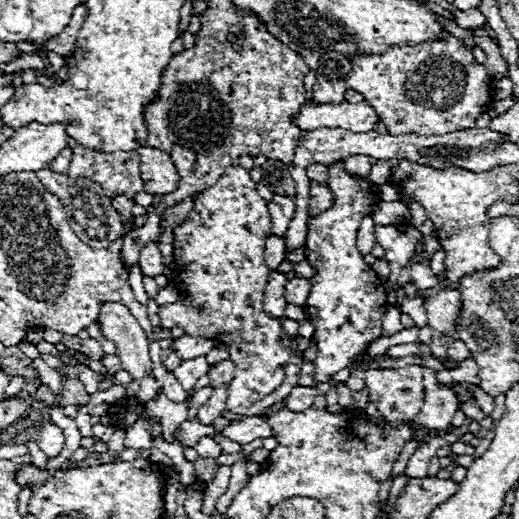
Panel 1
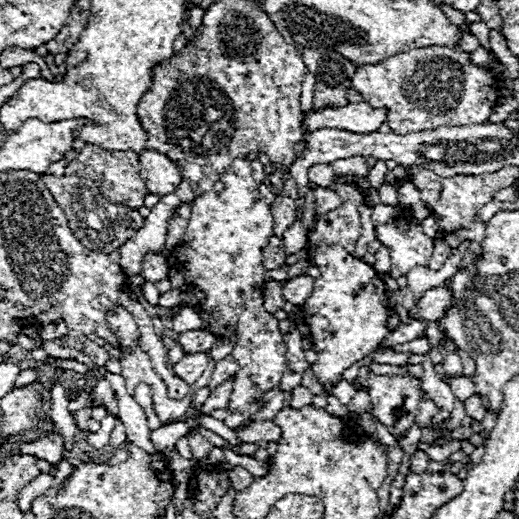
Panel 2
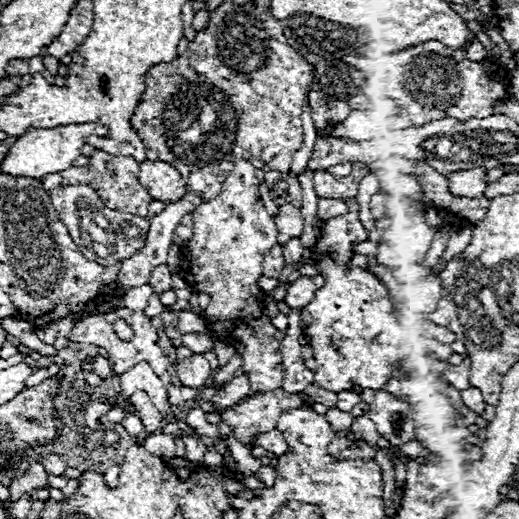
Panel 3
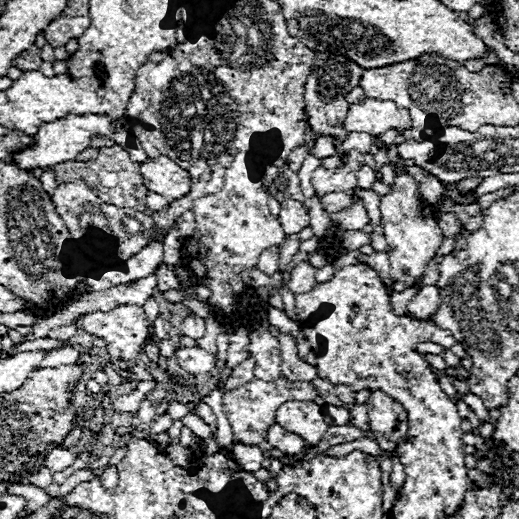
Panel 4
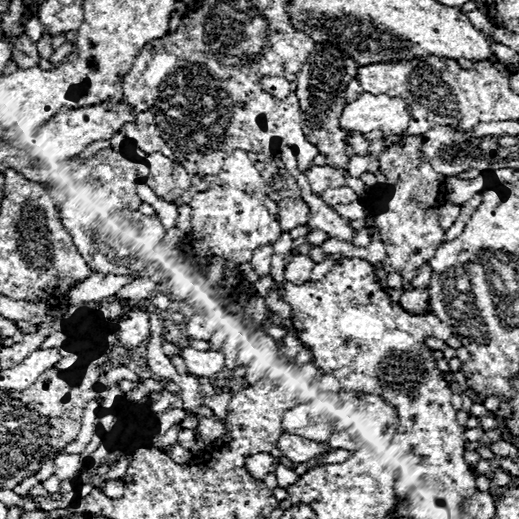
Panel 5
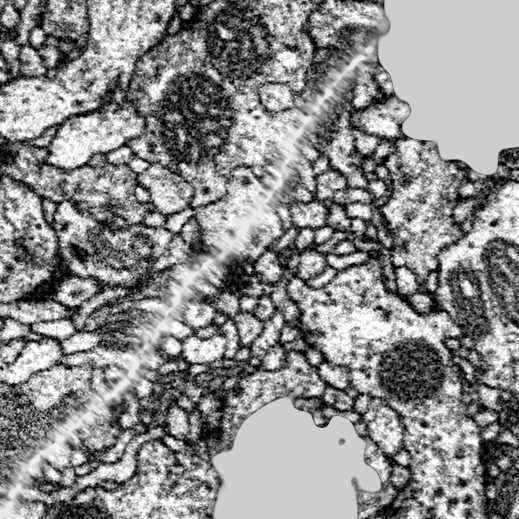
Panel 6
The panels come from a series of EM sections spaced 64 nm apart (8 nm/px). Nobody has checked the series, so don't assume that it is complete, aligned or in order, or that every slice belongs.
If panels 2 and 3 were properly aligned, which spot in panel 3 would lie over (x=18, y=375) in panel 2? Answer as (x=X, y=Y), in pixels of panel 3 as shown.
(x=19, y=382)

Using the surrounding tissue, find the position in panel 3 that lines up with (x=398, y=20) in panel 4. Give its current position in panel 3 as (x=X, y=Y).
(x=394, y=13)

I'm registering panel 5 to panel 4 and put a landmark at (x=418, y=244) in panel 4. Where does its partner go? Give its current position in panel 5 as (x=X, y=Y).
(x=413, y=239)

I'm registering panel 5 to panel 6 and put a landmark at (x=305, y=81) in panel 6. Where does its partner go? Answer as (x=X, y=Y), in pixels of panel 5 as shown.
(x=303, y=71)

